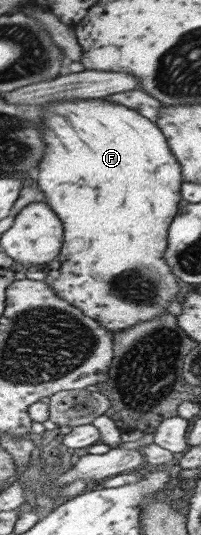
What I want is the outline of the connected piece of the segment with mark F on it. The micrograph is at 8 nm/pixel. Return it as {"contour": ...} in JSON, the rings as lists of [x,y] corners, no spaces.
{"contour":[[[101,98],[92,99],[92,101],[60,101],[60,103],[50,103],[46,107],[48,107],[48,117],[44,121],[44,127],[46,127],[44,143],[48,147],[46,147],[46,153],[44,153],[44,159],[42,159],[44,163],[40,165],[40,177],[46,177],[46,179],[38,179],[37,187],[43,193],[44,203],[50,206],[50,209],[61,221],[63,244],[59,249],[59,254],[45,265],[43,272],[46,276],[43,283],[50,286],[49,289],[54,291],[58,297],[64,299],[66,303],[80,309],[86,317],[98,321],[110,334],[114,331],[118,333],[118,331],[128,329],[136,323],[142,323],[142,321],[148,321],[152,317],[158,317],[162,313],[166,313],[166,307],[168,307],[170,301],[176,299],[176,295],[180,291],[180,285],[178,285],[176,276],[170,272],[170,268],[164,262],[162,255],[164,255],[164,249],[168,245],[168,240],[166,240],[168,225],[170,225],[172,217],[178,213],[178,207],[183,203],[180,198],[180,183],[182,181],[180,166],[172,152],[170,152],[166,138],[156,127],[156,124],[148,121],[146,117],[142,117],[142,115],[128,109],[128,107],[124,107],[124,105],[106,103]]]}

